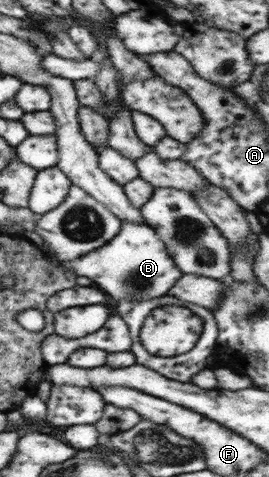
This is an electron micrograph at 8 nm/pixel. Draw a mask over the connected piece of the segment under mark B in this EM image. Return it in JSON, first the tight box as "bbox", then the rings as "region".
{"bbox":[21,221,182,300],"region":[[[123,221],[121,230],[117,232],[115,238],[69,263],[55,261],[51,252],[49,252],[49,246],[45,244],[45,240],[39,234],[35,234],[31,230],[23,230],[21,235],[35,243],[50,262],[56,262],[64,268],[71,268],[77,274],[77,277],[89,278],[89,280],[92,280],[92,286],[101,288],[103,292],[107,292],[115,300],[119,300],[119,298],[151,300],[151,298],[163,296],[182,276],[181,270],[171,259],[171,255],[165,249],[165,243],[159,239],[155,229],[143,222]]]}

